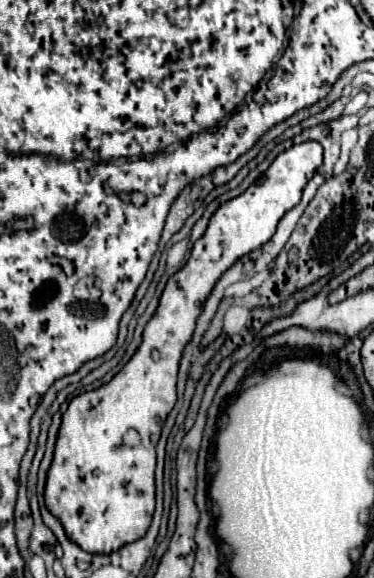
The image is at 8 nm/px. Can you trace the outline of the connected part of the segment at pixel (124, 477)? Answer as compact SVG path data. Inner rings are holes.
M317 142L297 144L281 152L273 160L269 170L265 172L263 182L251 184L241 196L221 204L221 208L213 214L207 232L195 242L187 264L169 278L159 300L159 308L155 316L147 322L143 342L133 354L133 358L123 366L123 370L119 370L119 374L111 382L93 392L79 394L69 402L67 414L63 416L57 436L57 452L47 474L45 506L49 506L51 514L57 514L57 520L65 526L65 534L69 534L69 538L73 538L73 542L77 542L77 546L81 546L83 550L89 550L91 554L111 554L113 550L119 550L121 546L145 536L155 510L155 446L161 436L165 418L175 406L179 362L183 356L183 348L193 336L195 322L203 310L203 304L225 270L229 270L239 258L243 258L251 250L271 240L283 214L299 204L303 188L313 178L321 162L323 148ZM129 428L135 428L141 434L141 444L137 448L125 448L121 442L123 432Z

